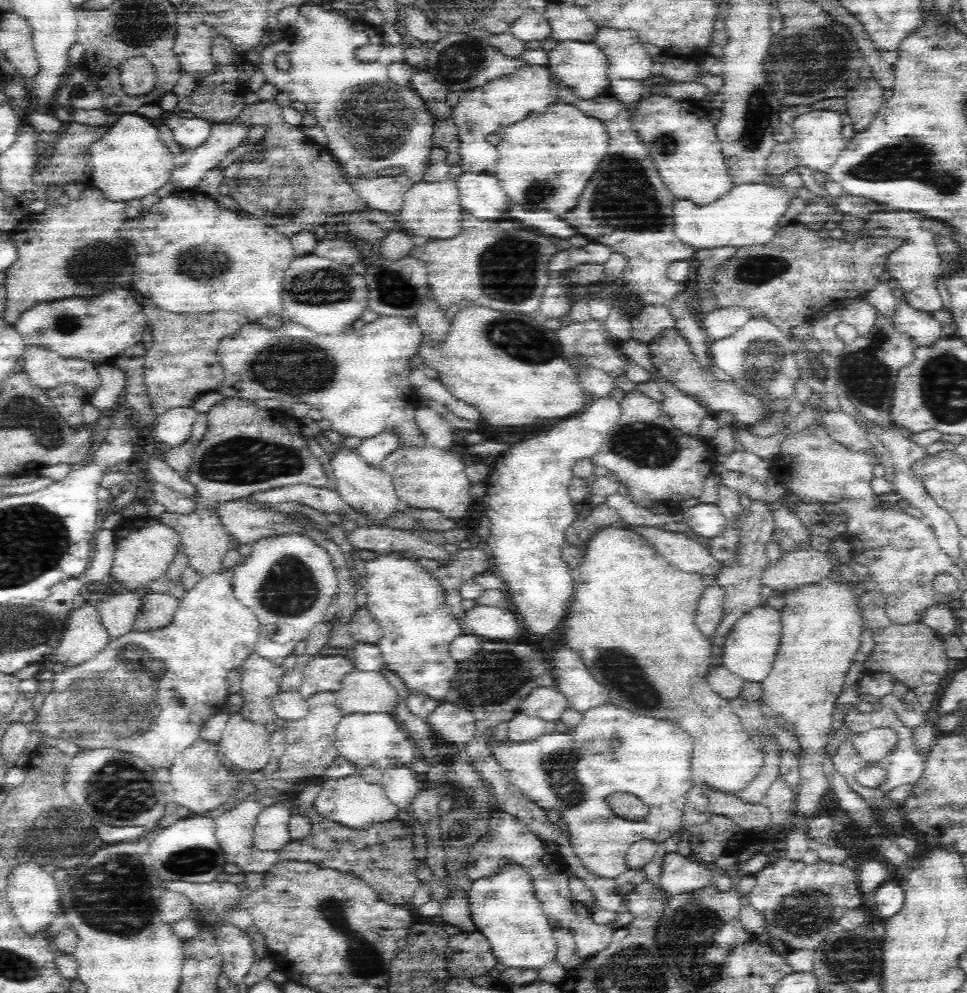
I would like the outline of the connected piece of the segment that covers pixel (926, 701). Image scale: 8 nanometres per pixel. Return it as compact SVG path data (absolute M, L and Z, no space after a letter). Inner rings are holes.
M874 589L862 600L866 608L867 628L872 630L875 645L865 660L866 673L886 672L892 674L898 682L906 684L918 697L918 705L928 715L932 714L934 698L938 689L945 686L951 671L948 667L947 652L942 636L929 628L927 624L916 621L905 625L894 624L885 611L886 597Z

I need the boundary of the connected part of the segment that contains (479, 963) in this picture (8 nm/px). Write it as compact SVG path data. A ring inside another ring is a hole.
M479 931L451 936L446 960L451 977L486 976L498 964L488 938Z

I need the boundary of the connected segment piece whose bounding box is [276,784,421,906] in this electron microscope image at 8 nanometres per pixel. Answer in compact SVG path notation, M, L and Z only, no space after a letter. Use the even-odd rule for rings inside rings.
M307 784L304 789L287 800L293 811L304 816L310 823L309 834L300 840L290 841L276 852L282 860L312 860L320 866L350 872L360 880L366 881L380 897L389 904L409 906L414 893L421 883L415 873L415 845L412 840L410 824L404 826L402 818L376 823L370 828L360 830L348 828L334 820L322 816L314 806L320 786Z

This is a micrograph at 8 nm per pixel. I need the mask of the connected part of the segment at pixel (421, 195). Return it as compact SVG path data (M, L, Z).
M446 179L442 182L418 181L405 193L404 202L397 209L395 228L402 233L423 242L438 242L450 240L461 231L461 222L466 216L459 201L459 193L455 179Z

